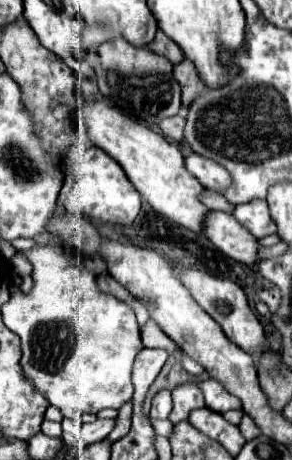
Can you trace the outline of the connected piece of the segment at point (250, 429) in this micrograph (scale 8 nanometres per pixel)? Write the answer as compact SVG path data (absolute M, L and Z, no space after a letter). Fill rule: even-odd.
M248 415L242 417L242 421L240 421L240 431L242 431L242 435L244 435L246 441L250 441L250 439L254 439L254 437L260 435L260 429L256 427L256 423L254 423Z

